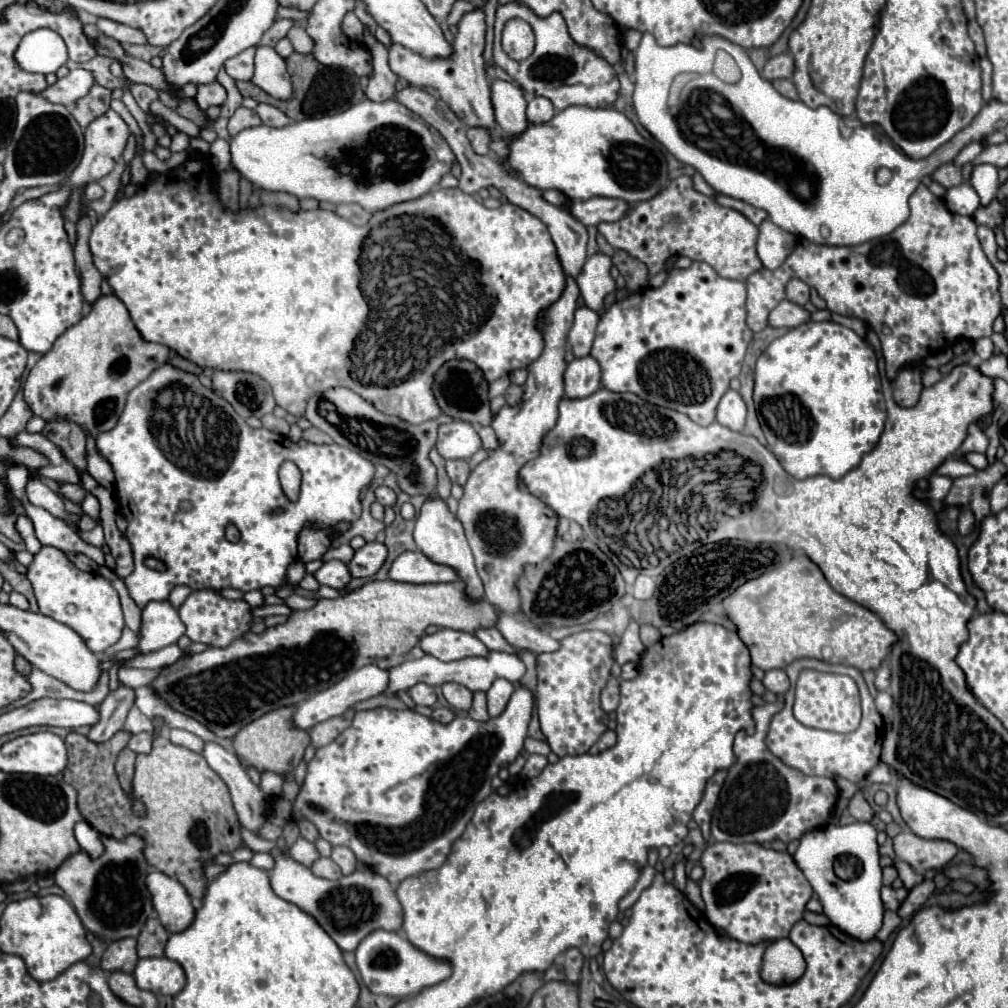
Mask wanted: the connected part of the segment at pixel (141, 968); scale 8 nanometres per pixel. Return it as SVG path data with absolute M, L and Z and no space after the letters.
M166 957L140 959L134 969L134 979L140 989L156 995L176 995L184 987L184 971L176 961L168 961Z

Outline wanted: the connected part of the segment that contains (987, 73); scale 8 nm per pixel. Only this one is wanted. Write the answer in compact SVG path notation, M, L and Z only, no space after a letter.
M988 57L980 59L980 67L982 67L982 97L984 101L992 99L992 63L988 61Z

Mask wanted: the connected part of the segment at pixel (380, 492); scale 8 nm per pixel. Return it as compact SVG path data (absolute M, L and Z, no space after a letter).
M386 485L376 487L374 493L376 493L376 501L382 503L384 507L392 507L396 503L396 493L390 487L386 487Z

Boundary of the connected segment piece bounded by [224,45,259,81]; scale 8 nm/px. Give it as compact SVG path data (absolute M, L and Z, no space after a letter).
M259 46L250 47L246 51L242 51L236 57L230 57L228 61L224 61L224 69L226 73L236 79L236 81L248 81L254 75L254 57L256 49Z

